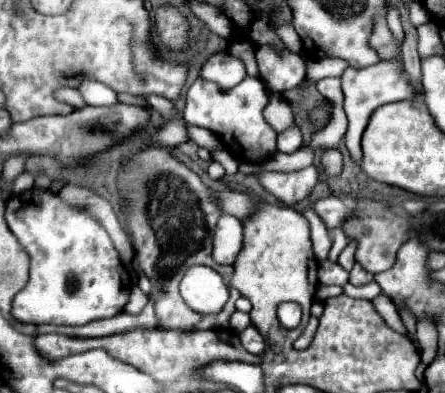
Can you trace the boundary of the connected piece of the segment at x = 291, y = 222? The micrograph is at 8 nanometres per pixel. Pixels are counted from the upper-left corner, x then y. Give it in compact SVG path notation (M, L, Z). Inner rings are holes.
M261 204L259 212L243 224L245 228L245 244L235 260L235 272L231 278L231 286L237 288L245 298L249 298L251 304L263 304L265 312L277 312L277 306L281 302L299 302L303 308L303 316L307 316L307 324L310 318L310 308L317 290L317 260L311 250L311 238L309 238L309 222L293 208L287 206L275 206L275 204Z

